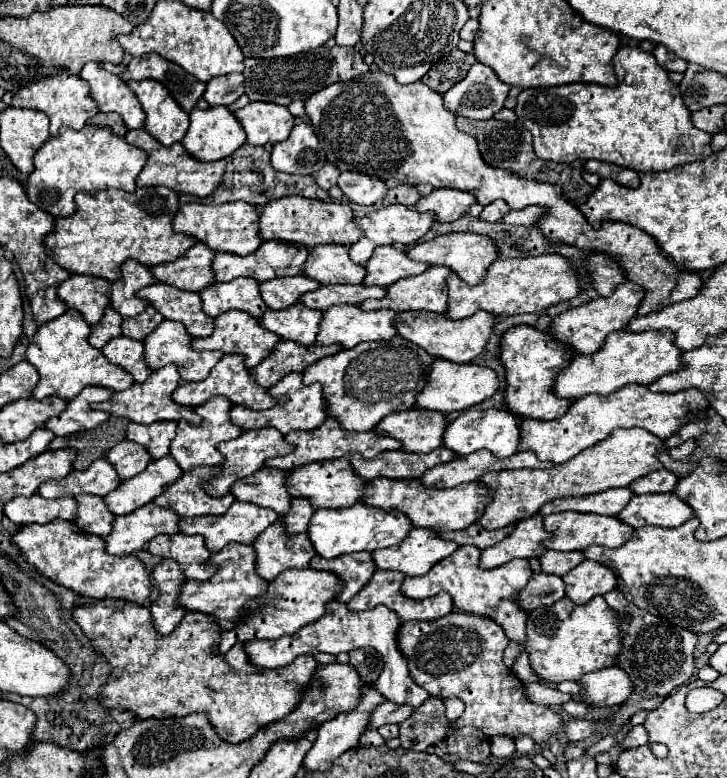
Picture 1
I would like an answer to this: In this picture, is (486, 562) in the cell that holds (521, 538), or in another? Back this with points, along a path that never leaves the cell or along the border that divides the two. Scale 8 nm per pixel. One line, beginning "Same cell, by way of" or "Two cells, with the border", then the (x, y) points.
Same cell, by way of (494, 554)

